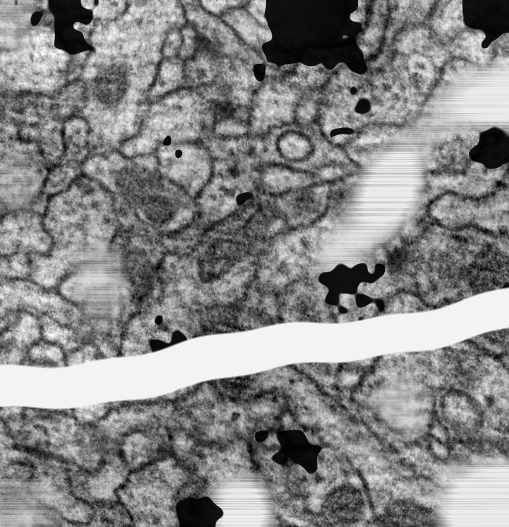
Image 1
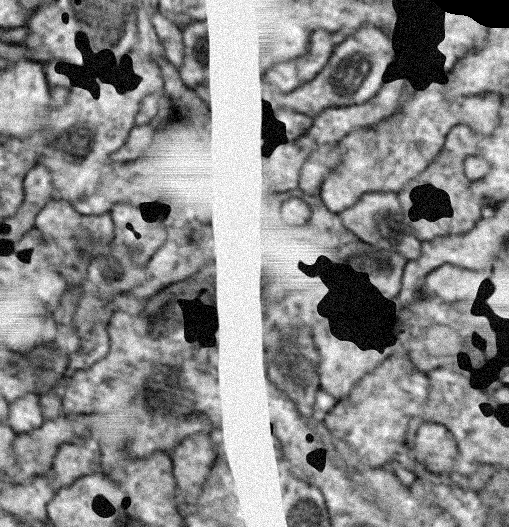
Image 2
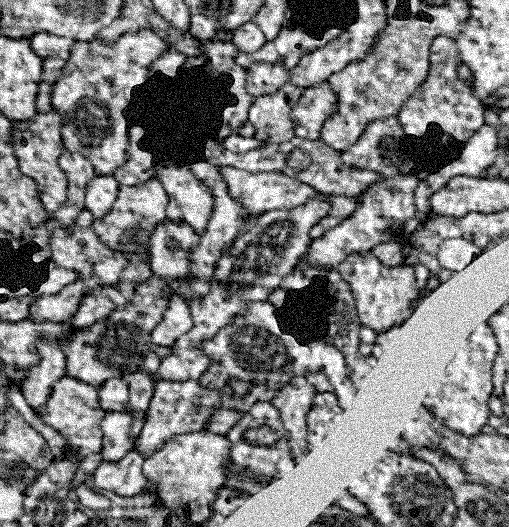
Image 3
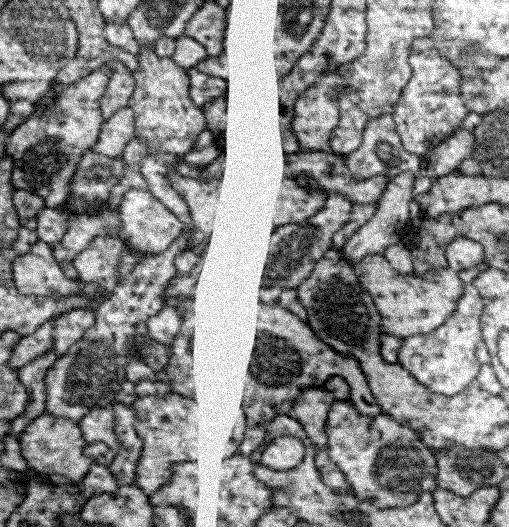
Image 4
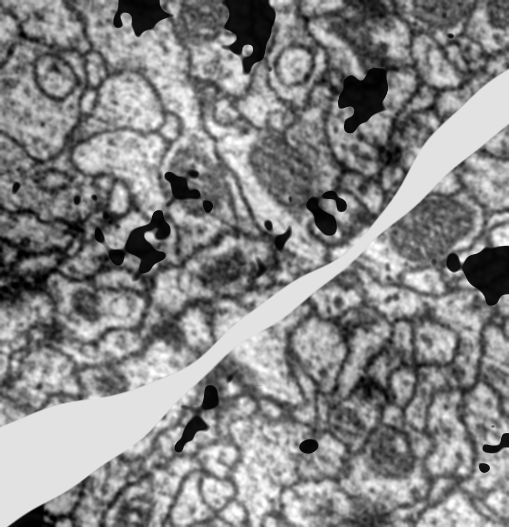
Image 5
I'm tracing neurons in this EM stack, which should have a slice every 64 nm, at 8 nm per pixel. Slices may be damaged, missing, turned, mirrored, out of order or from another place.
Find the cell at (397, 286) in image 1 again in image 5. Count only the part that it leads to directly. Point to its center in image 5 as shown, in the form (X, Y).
(131, 155)

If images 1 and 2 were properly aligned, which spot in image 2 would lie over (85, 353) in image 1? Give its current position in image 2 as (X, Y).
(27, 402)

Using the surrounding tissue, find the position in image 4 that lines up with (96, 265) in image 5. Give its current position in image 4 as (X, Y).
(392, 194)

